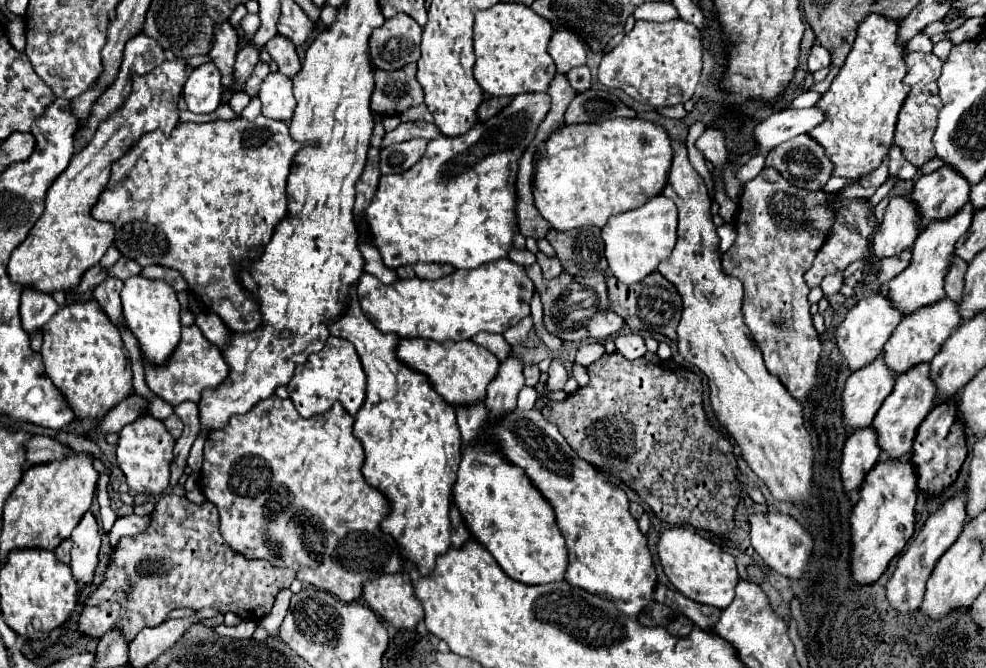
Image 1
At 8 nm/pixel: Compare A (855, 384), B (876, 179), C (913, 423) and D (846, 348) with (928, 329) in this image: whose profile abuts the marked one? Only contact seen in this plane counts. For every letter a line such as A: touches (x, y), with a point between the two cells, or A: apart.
A: touches (888, 366)
B: apart
C: touches (912, 367)
D: touches (890, 335)

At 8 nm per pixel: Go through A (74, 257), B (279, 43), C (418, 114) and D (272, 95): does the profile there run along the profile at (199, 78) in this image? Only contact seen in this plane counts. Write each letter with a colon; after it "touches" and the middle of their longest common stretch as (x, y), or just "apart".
A: touches (184, 82)
B: apart
C: apart
D: apart

